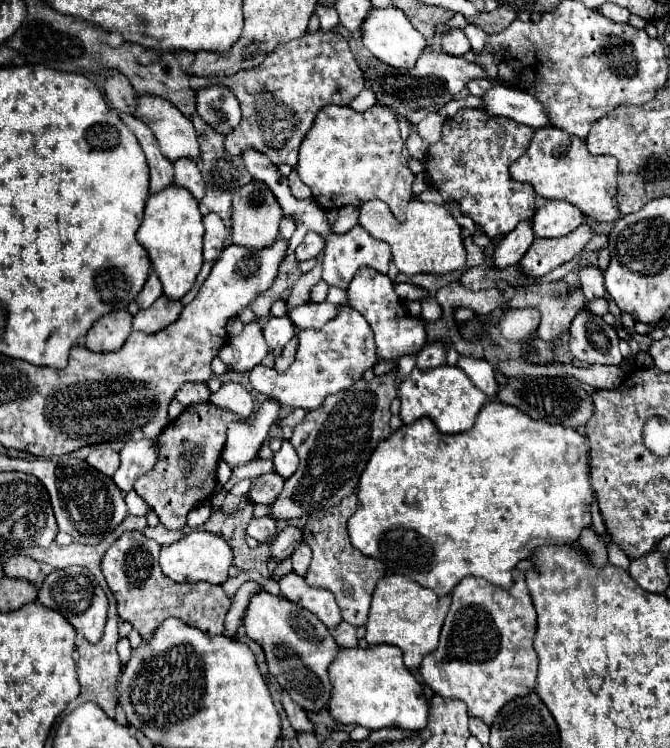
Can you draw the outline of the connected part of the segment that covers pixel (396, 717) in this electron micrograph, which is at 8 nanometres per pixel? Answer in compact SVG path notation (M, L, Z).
M373 645L367 649L341 649L329 667L333 683L333 699L329 713L341 723L353 723L371 731L383 727L399 727L407 731L421 731L429 721L429 699L421 683L403 665L399 647Z

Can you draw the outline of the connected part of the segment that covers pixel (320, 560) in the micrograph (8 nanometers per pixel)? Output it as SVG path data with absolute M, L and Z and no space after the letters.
M353 493L341 499L337 507L315 511L309 515L303 527L303 541L313 549L313 559L305 575L305 581L311 587L329 589L337 599L343 621L351 623L353 627L363 627L369 617L369 605L371 605L371 595L375 591L375 585L381 577L385 577L385 565L365 557L361 551L357 551L351 545L347 535L347 519L355 511L357 511L357 495Z

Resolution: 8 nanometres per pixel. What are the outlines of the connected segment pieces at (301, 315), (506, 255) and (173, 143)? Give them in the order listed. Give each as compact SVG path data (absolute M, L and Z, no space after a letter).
M305 303L289 313L289 319L295 323L295 329L321 329L329 319L337 317L339 307L333 303Z
M521 221L511 233L507 233L501 243L497 243L493 251L493 269L507 269L517 265L517 261L525 255L527 247L533 243L535 235L529 221Z
M137 97L137 117L149 125L155 139L159 141L159 147L163 155L169 161L177 161L181 157L199 161L199 143L197 133L193 129L193 123L173 107L173 103L159 99L159 97Z

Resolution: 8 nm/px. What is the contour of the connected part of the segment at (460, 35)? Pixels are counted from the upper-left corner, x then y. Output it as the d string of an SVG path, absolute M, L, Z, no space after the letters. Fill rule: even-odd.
M449 29L449 31L445 31L443 37L441 37L441 47L443 47L445 53L457 55L457 57L463 57L467 51L471 51L469 39L465 37L465 33L461 29Z

